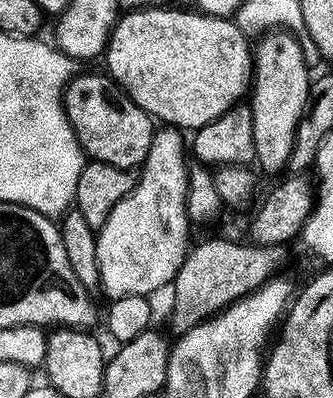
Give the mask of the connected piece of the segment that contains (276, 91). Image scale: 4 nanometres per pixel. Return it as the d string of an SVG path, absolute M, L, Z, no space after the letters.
M272 31L254 49L253 95L249 107L253 114L255 159L258 167L267 172L279 172L290 165L299 123L311 103L310 71L302 46L290 31Z

